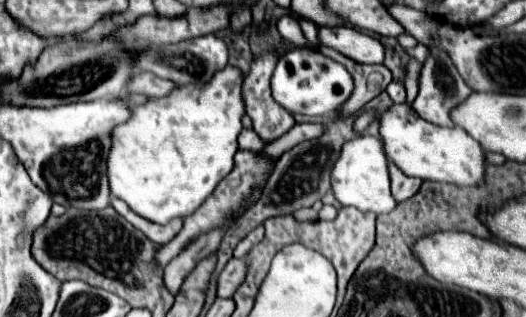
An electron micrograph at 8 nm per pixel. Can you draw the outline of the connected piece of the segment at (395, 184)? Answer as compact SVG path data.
M390 163L390 181L392 181L392 197L398 203L402 203L402 201L410 199L412 195L416 195L416 191L420 189L420 183L422 183L422 179L404 175L394 163Z

